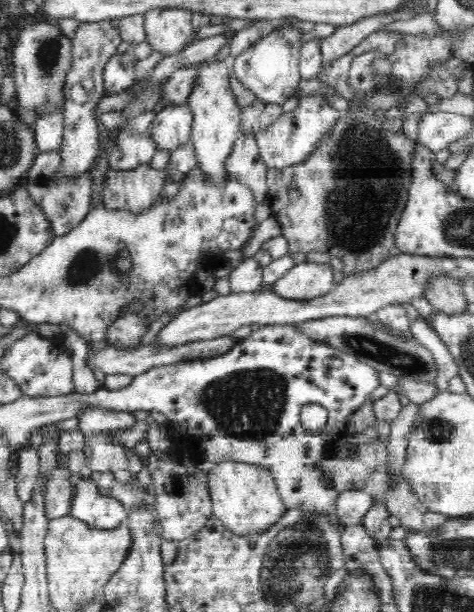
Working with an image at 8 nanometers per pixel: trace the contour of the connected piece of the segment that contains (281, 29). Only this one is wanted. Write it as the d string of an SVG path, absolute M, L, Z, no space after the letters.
M281 21L271 33L259 38L243 53L235 56L234 77L265 105L277 103L282 106L289 97L299 97L297 86L301 80L298 66L302 46L301 37L303 32L299 28Z

